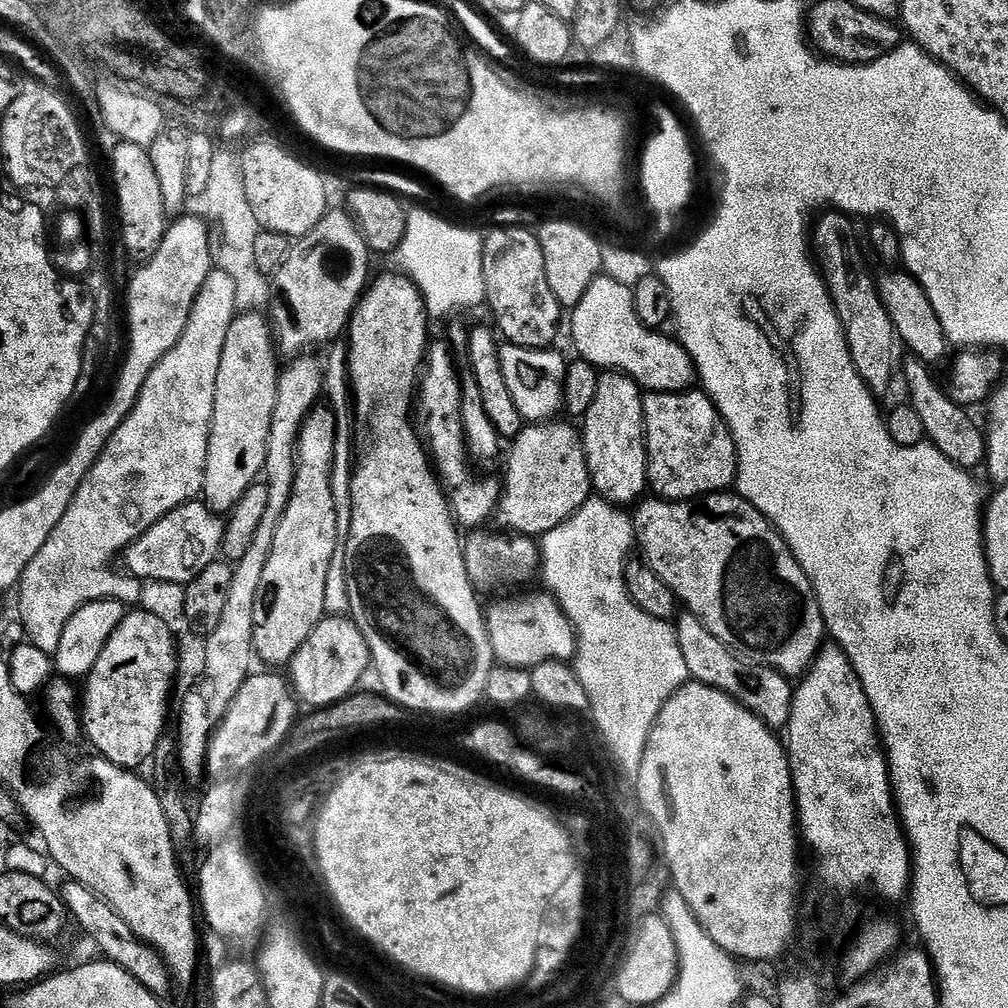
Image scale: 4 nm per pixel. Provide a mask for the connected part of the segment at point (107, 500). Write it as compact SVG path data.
M213 270L198 290L182 338L178 338L174 350L170 350L170 354L166 354L166 358L154 366L136 399L136 405L122 426L118 426L98 462L89 470L74 502L70 502L70 510L66 510L42 550L26 566L18 581L18 611L24 623L24 632L28 635L25 636L27 643L38 646L38 650L56 653L62 642L66 622L70 622L72 615L83 604L95 600L121 600L126 606L132 606L139 601L141 581L128 574L119 576L108 567L112 559L115 556L117 559L148 527L178 506L195 501L203 493L218 366L222 358L222 346L226 342L226 330L230 330L237 315L234 280L230 274Z

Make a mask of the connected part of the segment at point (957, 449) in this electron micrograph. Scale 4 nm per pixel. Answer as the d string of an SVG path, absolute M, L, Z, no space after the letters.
M908 358L908 361L905 362L904 384L908 387L907 403L911 404L914 411L918 414L927 443L933 444L946 459L957 464L959 468L976 470L979 464L981 467L985 463L988 455L988 441L985 429L981 425L979 428L972 421L971 414L968 413L971 411L949 398L945 389L943 392L928 377L928 372L930 372L929 365L922 360Z

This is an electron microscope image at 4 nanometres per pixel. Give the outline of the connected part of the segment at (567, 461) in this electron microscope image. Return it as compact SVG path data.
M562 420L534 422L525 425L518 435L513 437L512 446L506 464L506 476L503 477L503 492L494 522L499 529L529 538L540 538L566 521L587 501L593 493L592 478L588 472L588 463L581 433Z

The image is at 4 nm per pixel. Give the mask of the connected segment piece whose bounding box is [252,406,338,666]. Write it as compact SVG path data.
M316 406L309 412L304 420L304 424L300 427L300 435L296 440L296 477L294 478L293 492L290 494L289 505L286 506L285 513L282 514L282 522L278 526L278 534L274 534L274 546L270 550L270 558L266 562L266 570L262 570L262 582L258 582L258 598L254 602L254 638L252 639L252 646L257 657L260 656L265 660L265 665L276 666L272 664L282 664L288 666L294 656L297 654L299 647L302 646L311 632L316 626L325 618L324 611L325 601L325 587L326 587L326 574L329 573L330 560L333 557L335 546L335 516L338 513L338 501L332 487L330 486L329 476L332 472L332 454L333 454L333 441L336 440L336 423L333 420L333 414L326 406Z

